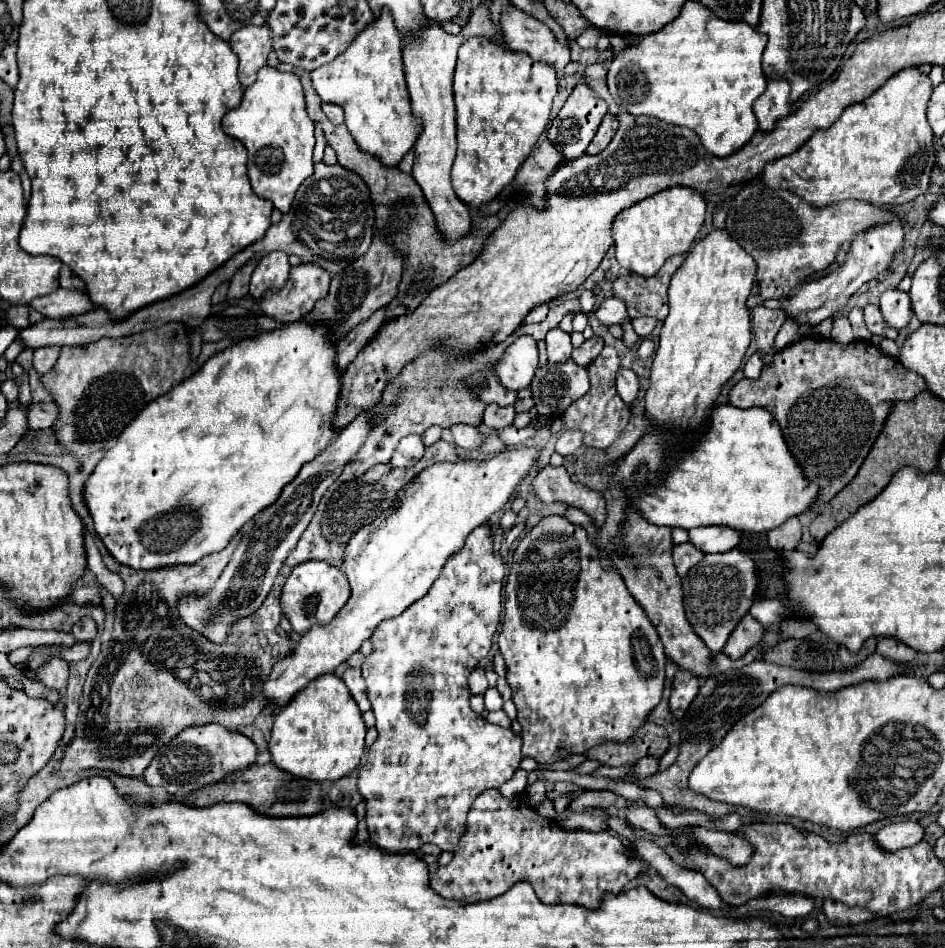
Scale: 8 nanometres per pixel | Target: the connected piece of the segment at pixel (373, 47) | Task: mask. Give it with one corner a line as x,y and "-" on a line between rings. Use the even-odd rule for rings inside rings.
388,11
374,17
372,23
340,53
332,63
312,71
312,85
324,103
338,103
346,109
344,125
352,133
360,149
380,157
388,167
398,165
400,159
412,149
420,123
410,109
410,97
406,91
402,69
402,39
396,23

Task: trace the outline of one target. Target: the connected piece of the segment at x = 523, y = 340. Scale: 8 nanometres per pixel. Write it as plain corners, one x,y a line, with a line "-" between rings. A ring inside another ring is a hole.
520,335
514,339
514,343
510,343
506,347
506,359
502,355
502,359
496,363
496,373
498,373
498,377
506,389
520,391
532,383
536,367
538,367
538,345
530,335

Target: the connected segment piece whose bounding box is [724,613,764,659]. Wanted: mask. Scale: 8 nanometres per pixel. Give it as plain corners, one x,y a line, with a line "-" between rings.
746,613
744,619
740,619
736,629
728,637
728,643
724,645
724,653
732,659
738,659
748,649
752,649
762,639
762,635
764,635
762,623
758,619
754,619
750,613

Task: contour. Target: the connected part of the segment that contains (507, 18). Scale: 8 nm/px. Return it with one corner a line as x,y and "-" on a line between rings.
512,7
502,15
502,33
514,51
526,51
532,59
562,71
571,61
570,48
560,45
554,33
538,19

